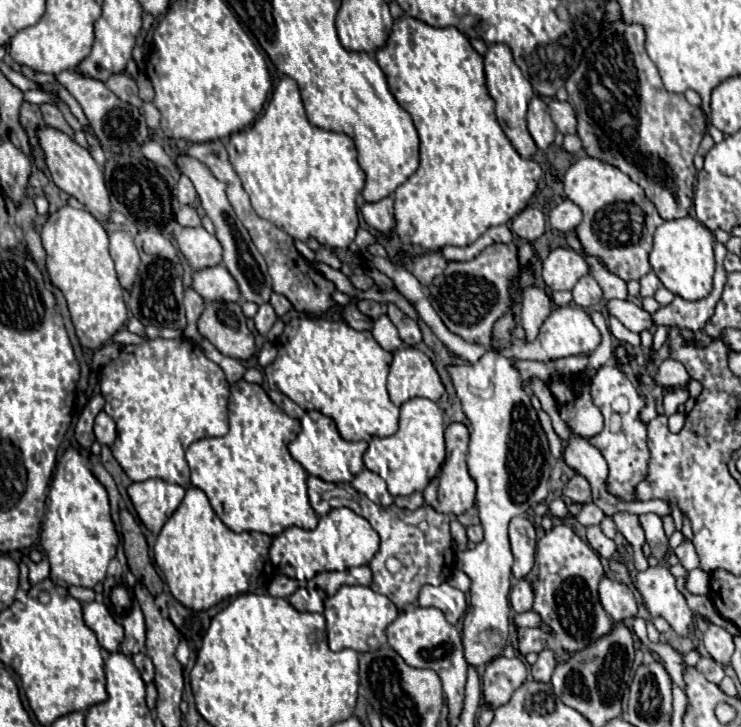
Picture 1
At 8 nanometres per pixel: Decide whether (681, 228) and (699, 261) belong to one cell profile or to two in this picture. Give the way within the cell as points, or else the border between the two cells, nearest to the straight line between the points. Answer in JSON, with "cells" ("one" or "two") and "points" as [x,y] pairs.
{"cells":"one","points":[[693,243]]}

